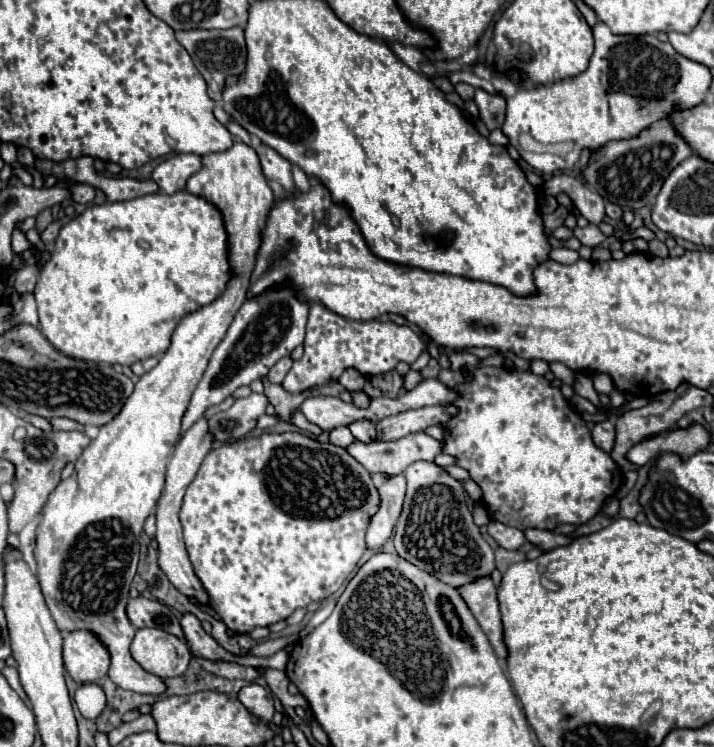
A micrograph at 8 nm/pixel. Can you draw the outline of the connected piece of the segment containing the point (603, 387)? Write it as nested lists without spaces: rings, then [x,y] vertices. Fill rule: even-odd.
[[[599,373],[594,376],[593,385],[599,394],[606,395],[609,395],[615,388],[611,377],[604,373]]]

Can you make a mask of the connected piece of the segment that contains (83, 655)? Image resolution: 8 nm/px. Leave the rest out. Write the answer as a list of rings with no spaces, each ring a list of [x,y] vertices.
[[[75,630],[63,640],[63,662],[75,682],[97,682],[109,670],[109,652],[93,632]]]

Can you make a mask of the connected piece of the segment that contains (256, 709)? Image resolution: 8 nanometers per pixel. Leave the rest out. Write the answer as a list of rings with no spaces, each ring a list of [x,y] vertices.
[[[249,684],[249,686],[243,686],[237,694],[237,698],[241,700],[241,704],[255,716],[271,722],[273,714],[275,714],[275,708],[273,708],[273,694],[259,686],[259,684]]]

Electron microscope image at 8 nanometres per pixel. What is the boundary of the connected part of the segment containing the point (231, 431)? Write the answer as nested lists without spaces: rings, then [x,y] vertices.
[[[251,394],[247,398],[239,398],[233,402],[233,406],[225,412],[217,412],[209,418],[209,430],[215,436],[215,440],[229,442],[239,440],[247,436],[257,426],[257,418],[265,414],[267,398],[265,394]]]

